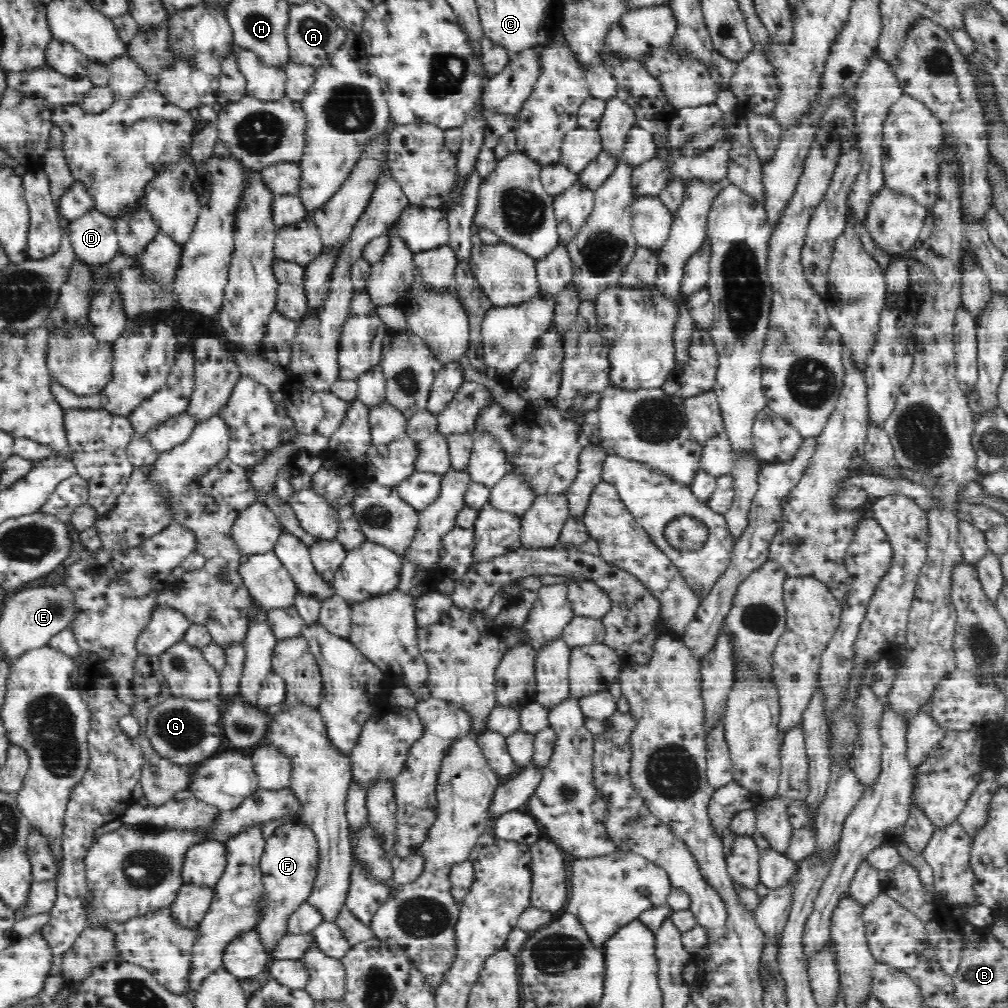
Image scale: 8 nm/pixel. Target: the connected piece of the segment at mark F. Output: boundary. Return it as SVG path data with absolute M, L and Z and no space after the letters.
M289 820L286 824L276 828L272 836L267 838L260 868L263 874L265 898L261 906L260 920L255 932L263 943L265 950L283 934L289 932L288 922L292 913L307 902L318 877L320 864L320 847L315 834L304 824L296 820Z

